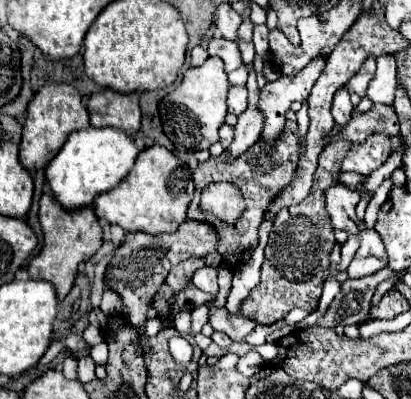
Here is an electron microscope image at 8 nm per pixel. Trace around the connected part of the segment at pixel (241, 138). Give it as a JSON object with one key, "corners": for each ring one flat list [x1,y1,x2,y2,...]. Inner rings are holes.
{"corners":[[254,73,250,75,250,81,248,81,248,107,246,111,238,117,238,125,234,127,236,131,236,139,232,141,232,145,226,149,228,153,232,153,234,157,242,155,248,147,252,147,258,139,260,139,260,133,262,133,262,127,264,127,264,115,260,113,260,107,258,107,258,101,260,101,260,89,254,81]]}

